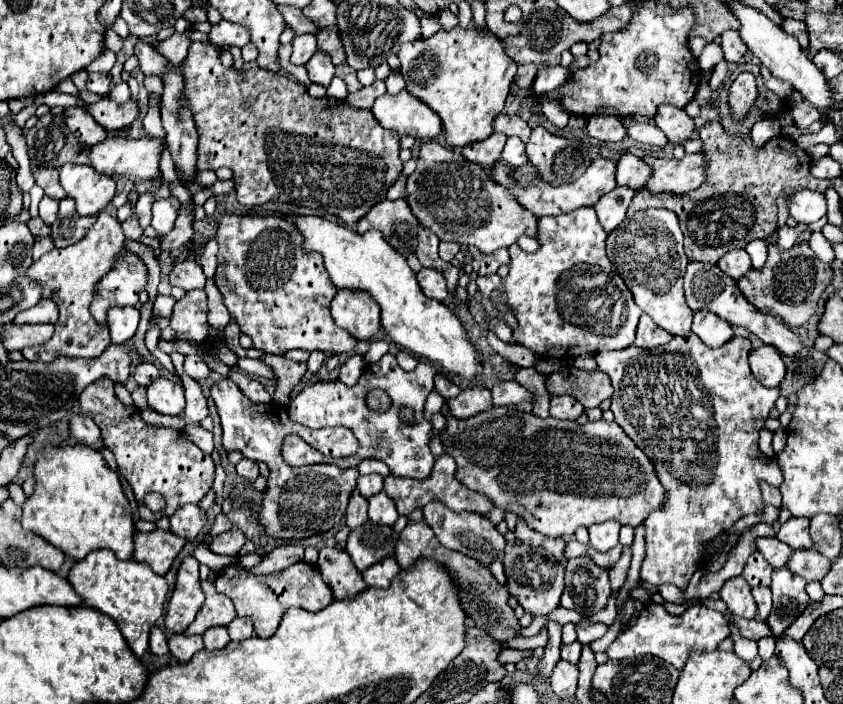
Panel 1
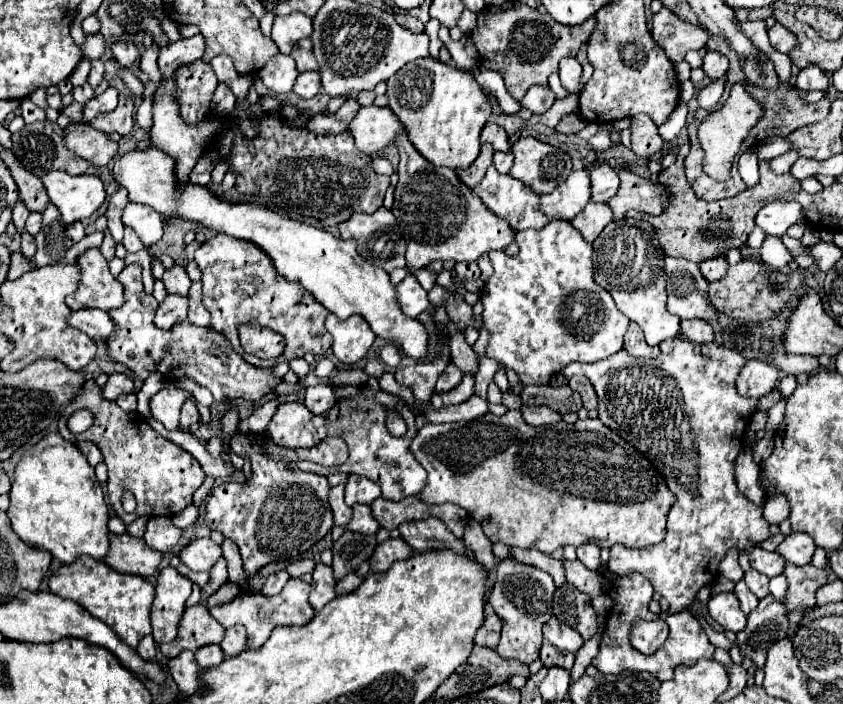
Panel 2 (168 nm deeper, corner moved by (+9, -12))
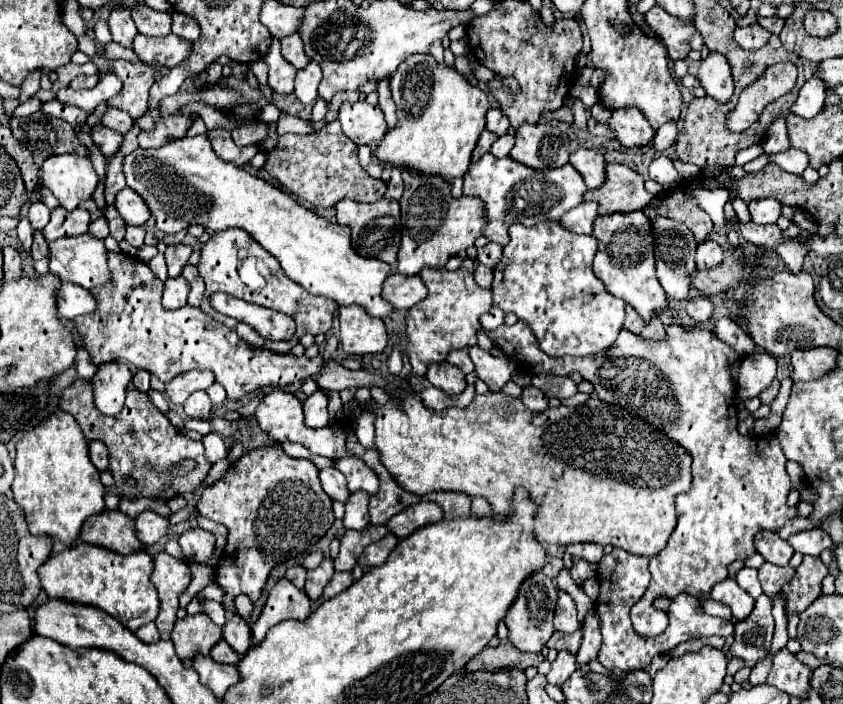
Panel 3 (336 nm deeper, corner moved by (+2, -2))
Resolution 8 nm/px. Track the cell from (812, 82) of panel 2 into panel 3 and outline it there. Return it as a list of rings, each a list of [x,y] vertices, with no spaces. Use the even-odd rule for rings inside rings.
[[[814,70],[812,78],[806,80],[806,84],[800,88],[800,96],[798,96],[798,100],[794,102],[794,106],[790,110],[798,116],[812,118],[822,110],[824,98],[826,98],[826,82]]]

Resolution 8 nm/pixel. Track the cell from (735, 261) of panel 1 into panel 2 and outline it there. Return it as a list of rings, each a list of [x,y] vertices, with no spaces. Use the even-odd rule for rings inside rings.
[[[715,256],[711,260],[703,260],[703,264],[699,264],[701,268],[701,274],[707,282],[715,282],[715,280],[721,280],[727,272],[727,260],[725,256]]]

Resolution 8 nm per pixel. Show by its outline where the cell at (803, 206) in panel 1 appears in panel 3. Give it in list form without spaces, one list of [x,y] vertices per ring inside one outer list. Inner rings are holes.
[[[772,198],[748,204],[754,224],[774,224],[782,214],[782,206],[784,204],[780,200],[772,200]]]

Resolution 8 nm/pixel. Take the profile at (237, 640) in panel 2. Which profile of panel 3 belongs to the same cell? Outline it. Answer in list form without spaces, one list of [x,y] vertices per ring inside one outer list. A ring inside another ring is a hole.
[[[234,614],[224,624],[224,640],[242,656],[250,648],[250,626],[244,622],[242,616]]]

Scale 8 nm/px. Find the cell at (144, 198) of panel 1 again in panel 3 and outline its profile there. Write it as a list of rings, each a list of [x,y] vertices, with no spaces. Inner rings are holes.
[[[128,226],[126,228],[126,240],[136,248],[140,248],[144,244],[144,236],[146,236],[146,230],[142,226]]]

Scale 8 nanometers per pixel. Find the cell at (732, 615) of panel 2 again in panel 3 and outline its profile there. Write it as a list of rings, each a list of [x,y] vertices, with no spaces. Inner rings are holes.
[[[726,578],[724,582],[714,584],[710,596],[712,596],[712,600],[718,600],[718,602],[730,606],[732,616],[736,620],[748,618],[754,608],[754,600],[750,598],[750,594],[746,594],[746,590],[742,590],[738,586],[738,582],[734,578]]]

